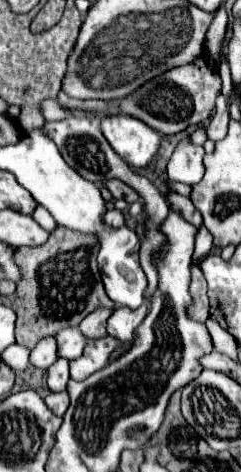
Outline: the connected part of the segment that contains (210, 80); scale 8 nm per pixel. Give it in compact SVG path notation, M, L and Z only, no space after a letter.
M199 57L195 63L175 67L171 71L165 71L163 75L159 75L159 79L151 79L151 83L143 83L143 87L139 87L139 91L133 91L131 95L125 95L123 99L81 101L81 99L67 97L63 91L59 93L57 99L65 109L71 109L71 111L75 111L75 109L89 111L89 113L99 113L101 117L123 113L123 115L141 119L143 123L147 123L149 127L153 127L155 131L159 131L163 135L175 135L179 131L185 131L191 125L199 125L199 123L207 121L215 107L215 97L219 91L221 91L219 71L217 71L217 75L213 75L209 61L205 57Z

